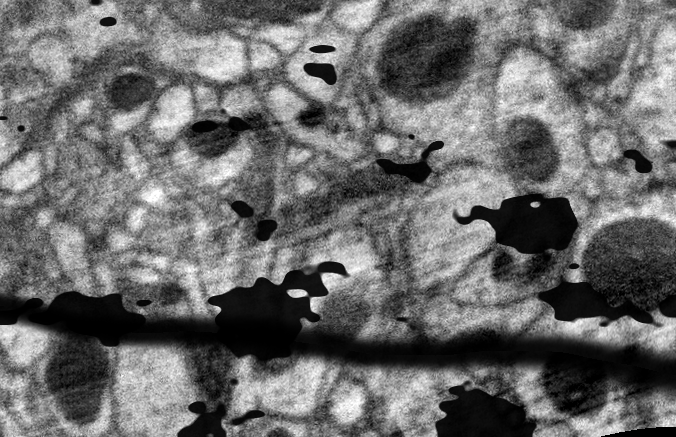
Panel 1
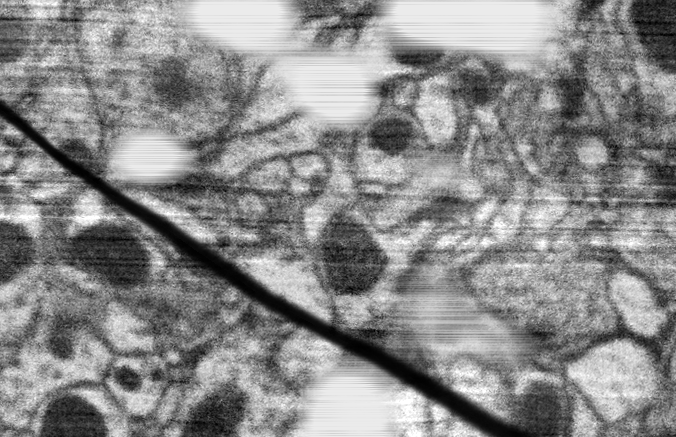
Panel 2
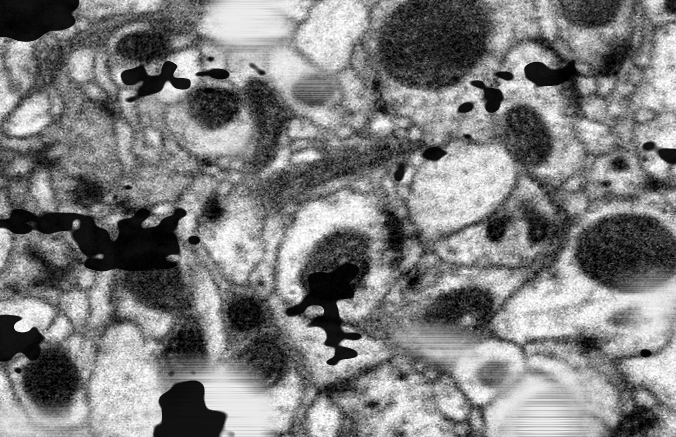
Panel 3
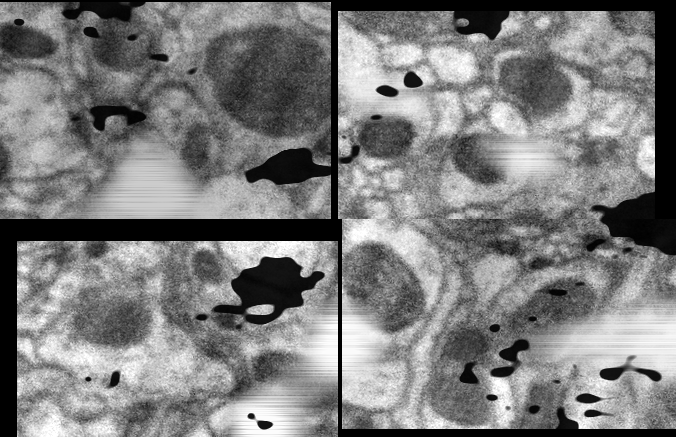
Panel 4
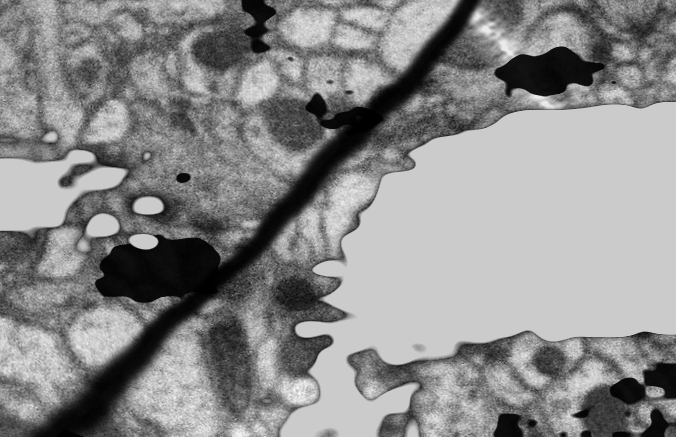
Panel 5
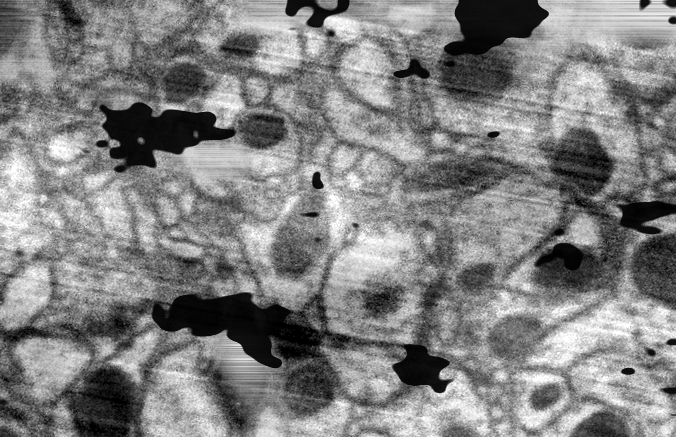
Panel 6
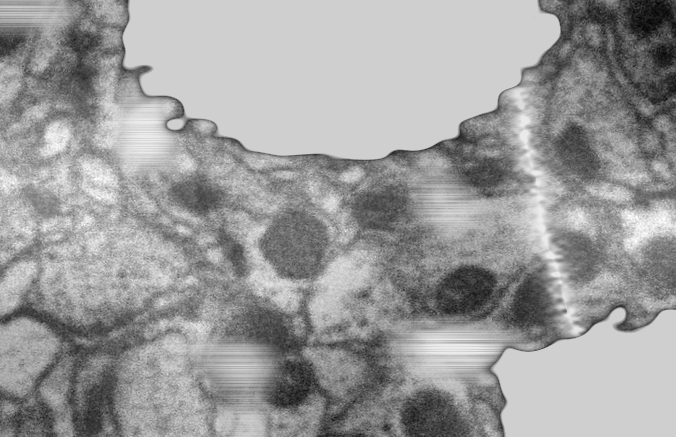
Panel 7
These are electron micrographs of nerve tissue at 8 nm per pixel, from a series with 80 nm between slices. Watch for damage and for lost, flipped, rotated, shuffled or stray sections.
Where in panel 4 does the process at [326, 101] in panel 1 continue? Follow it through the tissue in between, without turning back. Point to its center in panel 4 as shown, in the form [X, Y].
[350, 57]

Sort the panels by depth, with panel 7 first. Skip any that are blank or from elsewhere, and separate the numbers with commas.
7, 2, 6, 1, 3, 5, 4

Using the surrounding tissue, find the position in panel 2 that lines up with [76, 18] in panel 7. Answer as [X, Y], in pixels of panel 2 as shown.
[587, 30]

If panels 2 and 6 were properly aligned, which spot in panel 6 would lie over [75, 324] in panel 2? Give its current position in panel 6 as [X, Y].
[598, 345]

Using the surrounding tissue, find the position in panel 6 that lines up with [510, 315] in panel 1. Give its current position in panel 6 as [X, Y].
[555, 303]

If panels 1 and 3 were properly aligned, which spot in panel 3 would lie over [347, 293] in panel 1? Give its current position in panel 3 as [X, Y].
[341, 246]

